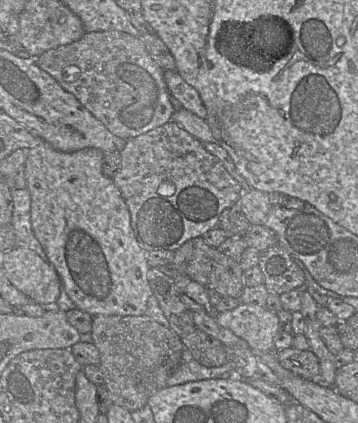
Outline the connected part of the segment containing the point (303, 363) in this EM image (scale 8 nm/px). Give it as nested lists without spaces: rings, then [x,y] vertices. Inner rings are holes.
[[[292,347],[276,351],[281,366],[294,375],[317,381],[319,378],[319,359],[311,350],[298,350]]]

